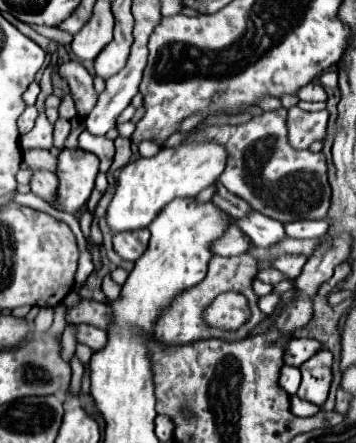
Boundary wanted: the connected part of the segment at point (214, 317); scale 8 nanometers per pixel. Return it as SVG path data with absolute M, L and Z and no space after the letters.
M223 293L205 309L205 321L219 329L237 329L247 317L249 307L241 293Z

